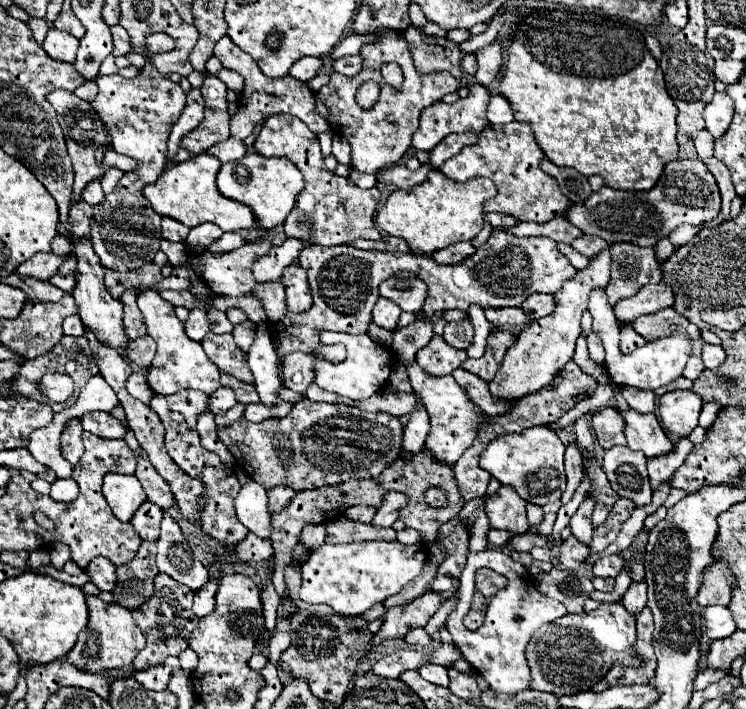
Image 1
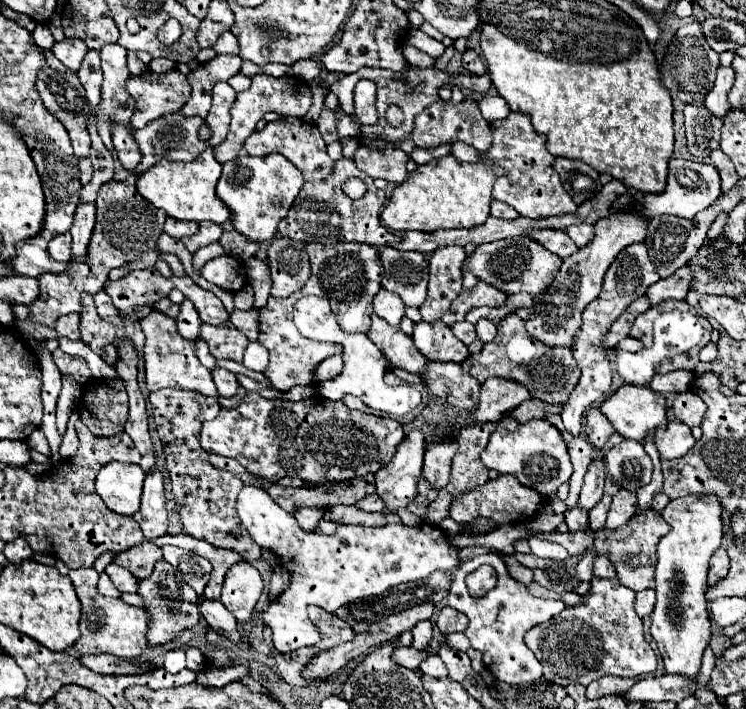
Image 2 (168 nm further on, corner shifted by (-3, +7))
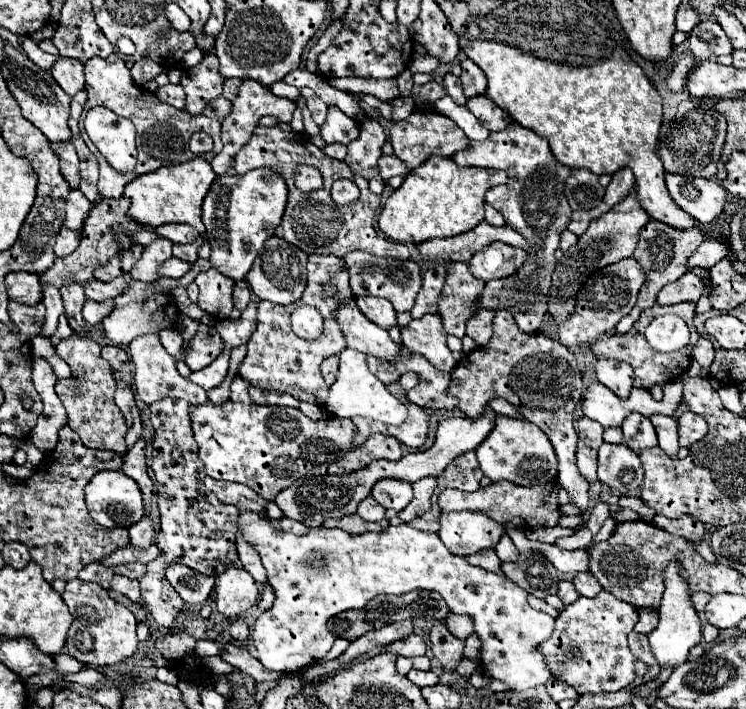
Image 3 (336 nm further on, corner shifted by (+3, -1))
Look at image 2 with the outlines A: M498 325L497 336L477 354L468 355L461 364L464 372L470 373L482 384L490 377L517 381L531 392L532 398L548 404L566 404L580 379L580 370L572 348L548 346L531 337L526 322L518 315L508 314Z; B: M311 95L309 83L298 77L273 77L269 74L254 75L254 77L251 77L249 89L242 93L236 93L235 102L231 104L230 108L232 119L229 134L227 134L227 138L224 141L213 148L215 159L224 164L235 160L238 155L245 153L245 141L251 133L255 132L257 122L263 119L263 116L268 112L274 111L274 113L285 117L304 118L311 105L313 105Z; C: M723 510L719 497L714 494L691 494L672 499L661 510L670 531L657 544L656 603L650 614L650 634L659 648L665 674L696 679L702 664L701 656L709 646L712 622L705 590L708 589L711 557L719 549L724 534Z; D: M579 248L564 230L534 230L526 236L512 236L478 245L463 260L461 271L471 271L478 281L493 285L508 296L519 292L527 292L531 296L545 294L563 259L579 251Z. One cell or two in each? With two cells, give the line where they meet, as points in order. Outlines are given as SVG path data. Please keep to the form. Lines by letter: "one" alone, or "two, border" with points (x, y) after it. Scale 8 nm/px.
A: one
B: one
C: one
D: two, border (526, 235), (536, 240), (550, 252), (563, 258)

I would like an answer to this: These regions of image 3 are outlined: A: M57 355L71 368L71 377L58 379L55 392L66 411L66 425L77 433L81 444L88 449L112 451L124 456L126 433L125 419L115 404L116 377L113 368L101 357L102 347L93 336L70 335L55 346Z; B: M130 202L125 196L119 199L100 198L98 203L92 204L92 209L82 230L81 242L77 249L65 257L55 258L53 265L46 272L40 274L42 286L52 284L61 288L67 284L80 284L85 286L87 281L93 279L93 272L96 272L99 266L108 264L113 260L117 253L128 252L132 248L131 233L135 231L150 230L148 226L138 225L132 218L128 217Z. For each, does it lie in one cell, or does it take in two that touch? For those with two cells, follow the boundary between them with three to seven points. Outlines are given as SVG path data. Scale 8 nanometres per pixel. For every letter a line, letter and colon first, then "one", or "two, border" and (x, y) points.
A: one
B: one

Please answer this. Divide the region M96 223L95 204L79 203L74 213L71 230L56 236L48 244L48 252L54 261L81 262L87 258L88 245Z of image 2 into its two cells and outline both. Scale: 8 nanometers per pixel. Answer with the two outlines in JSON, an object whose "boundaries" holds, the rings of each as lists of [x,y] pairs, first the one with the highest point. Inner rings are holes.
{"boundaries":[[[[80,202],[74,213],[71,230],[68,232],[72,238],[72,261],[81,262],[87,258],[88,245],[91,241],[95,223],[95,204]]],[[[70,233],[56,236],[48,244],[48,252],[54,261],[68,263],[72,256],[72,238]]]]}

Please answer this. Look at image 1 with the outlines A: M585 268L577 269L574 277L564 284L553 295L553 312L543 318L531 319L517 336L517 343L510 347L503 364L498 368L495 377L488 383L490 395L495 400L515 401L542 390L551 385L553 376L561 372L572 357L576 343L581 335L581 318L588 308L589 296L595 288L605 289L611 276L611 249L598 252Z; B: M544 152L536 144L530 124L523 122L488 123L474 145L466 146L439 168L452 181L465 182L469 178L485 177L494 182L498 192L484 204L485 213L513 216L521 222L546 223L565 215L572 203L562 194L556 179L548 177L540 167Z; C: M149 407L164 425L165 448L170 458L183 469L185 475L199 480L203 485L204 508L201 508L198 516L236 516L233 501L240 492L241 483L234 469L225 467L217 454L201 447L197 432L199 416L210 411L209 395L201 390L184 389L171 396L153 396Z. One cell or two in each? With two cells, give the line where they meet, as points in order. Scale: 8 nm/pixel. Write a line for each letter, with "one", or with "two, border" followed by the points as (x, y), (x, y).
A: one
B: one
C: one

